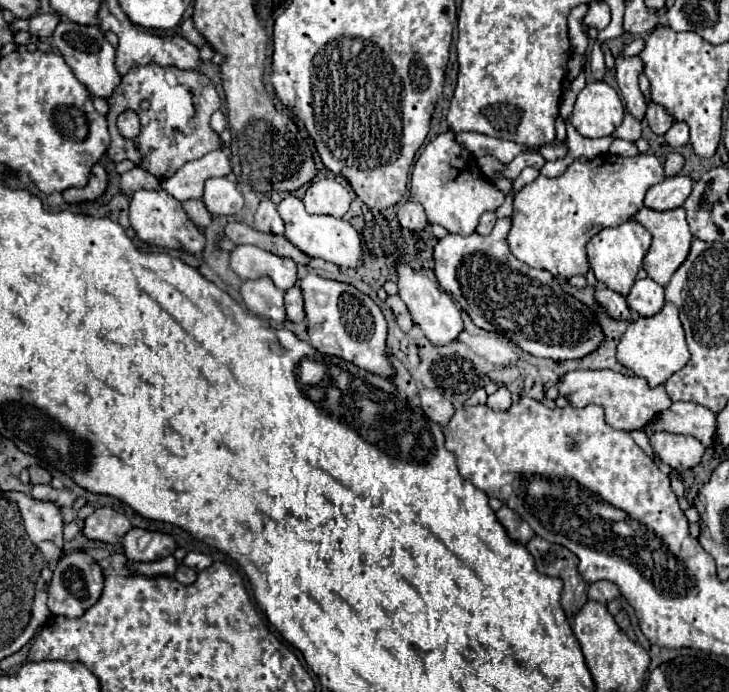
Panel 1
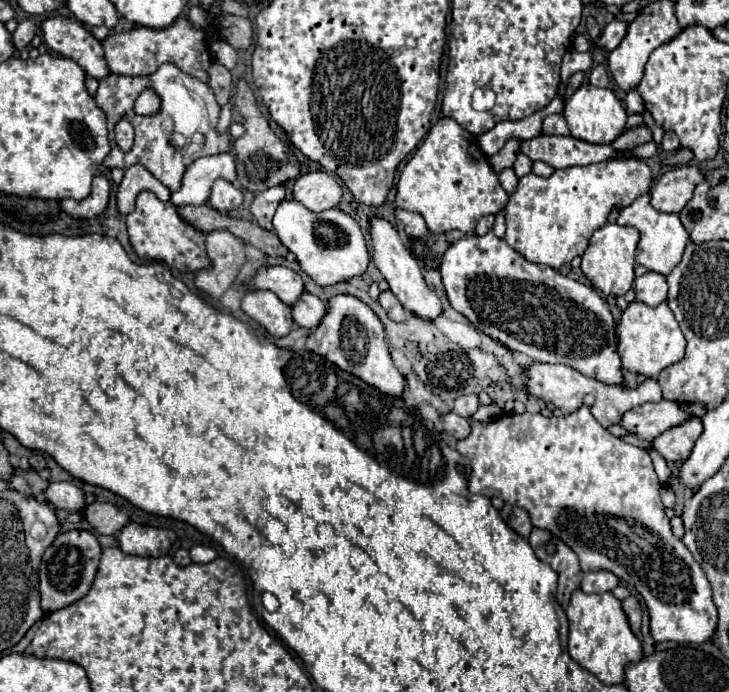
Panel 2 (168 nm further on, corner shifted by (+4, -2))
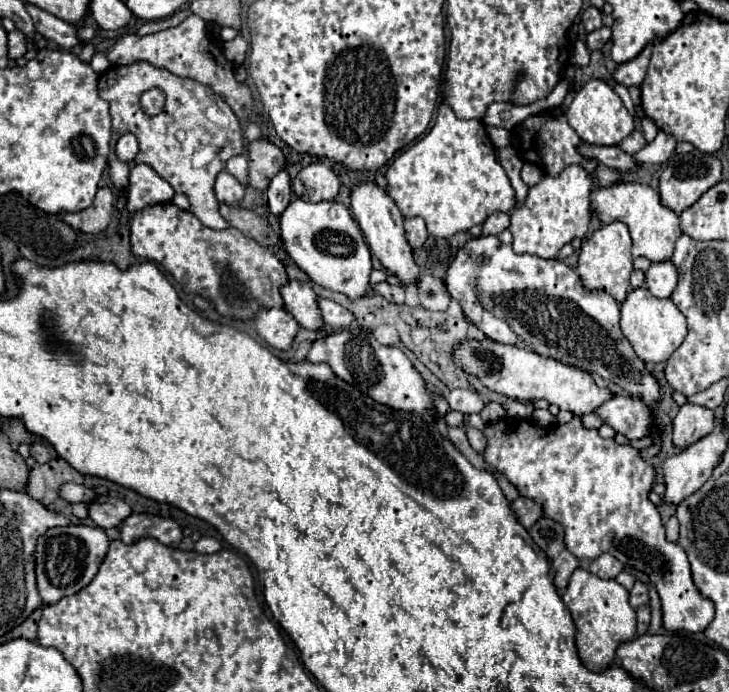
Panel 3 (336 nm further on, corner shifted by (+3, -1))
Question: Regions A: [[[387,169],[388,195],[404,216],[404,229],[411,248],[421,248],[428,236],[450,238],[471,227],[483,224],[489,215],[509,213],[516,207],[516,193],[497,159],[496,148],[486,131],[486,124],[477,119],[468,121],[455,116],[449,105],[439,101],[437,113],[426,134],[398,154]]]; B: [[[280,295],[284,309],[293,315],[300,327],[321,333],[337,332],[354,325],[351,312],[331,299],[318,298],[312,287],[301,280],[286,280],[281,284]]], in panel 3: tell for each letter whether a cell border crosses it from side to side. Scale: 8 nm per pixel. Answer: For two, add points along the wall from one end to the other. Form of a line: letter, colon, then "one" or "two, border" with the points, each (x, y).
A: two, border (404, 217), (420, 216), (430, 235)
B: two, border (317, 297), (317, 310), (325, 330)

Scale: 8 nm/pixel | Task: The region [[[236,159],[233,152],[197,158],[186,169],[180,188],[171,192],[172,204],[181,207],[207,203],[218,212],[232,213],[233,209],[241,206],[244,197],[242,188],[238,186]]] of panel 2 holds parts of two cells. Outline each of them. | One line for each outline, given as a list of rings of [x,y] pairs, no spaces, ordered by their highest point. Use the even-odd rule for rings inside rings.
[[[235,153],[197,158],[184,173],[182,184],[171,192],[170,201],[177,207],[207,203],[216,179],[224,178],[238,184]]]
[[[224,178],[216,179],[212,185],[207,204],[224,214],[232,213],[243,203],[243,190],[238,184],[228,182]]]

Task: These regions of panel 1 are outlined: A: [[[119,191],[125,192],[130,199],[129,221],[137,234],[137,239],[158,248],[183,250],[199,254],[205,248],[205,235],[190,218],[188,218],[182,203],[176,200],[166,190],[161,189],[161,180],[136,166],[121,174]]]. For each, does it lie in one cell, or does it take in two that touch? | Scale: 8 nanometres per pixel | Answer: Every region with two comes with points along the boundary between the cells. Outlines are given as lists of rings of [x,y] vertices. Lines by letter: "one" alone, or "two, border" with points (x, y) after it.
A: two, border (160, 189), (141, 188), (131, 197)

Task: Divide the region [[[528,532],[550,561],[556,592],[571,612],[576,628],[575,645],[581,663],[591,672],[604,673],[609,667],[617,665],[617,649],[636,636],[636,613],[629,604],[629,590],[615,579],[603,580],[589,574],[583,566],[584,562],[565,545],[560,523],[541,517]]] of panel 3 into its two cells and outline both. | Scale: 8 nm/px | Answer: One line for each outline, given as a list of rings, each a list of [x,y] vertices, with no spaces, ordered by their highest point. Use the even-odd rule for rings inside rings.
[[[541,517],[528,532],[550,561],[556,592],[562,595],[571,575],[577,568],[583,567],[584,562],[575,557],[565,545],[564,530],[560,523]]]
[[[583,566],[571,575],[561,599],[571,612],[576,628],[575,645],[581,663],[594,673],[604,673],[617,665],[617,649],[635,639],[637,631],[636,613],[629,604],[629,590],[615,579],[598,579]]]

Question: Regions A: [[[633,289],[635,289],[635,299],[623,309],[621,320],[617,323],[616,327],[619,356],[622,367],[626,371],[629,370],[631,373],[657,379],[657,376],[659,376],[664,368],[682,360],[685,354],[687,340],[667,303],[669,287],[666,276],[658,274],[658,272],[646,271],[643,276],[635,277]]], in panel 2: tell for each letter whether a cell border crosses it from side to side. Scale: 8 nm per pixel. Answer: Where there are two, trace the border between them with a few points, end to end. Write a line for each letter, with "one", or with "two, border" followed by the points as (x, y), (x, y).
A: two, border (634, 300), (638, 299), (650, 306), (666, 301)

